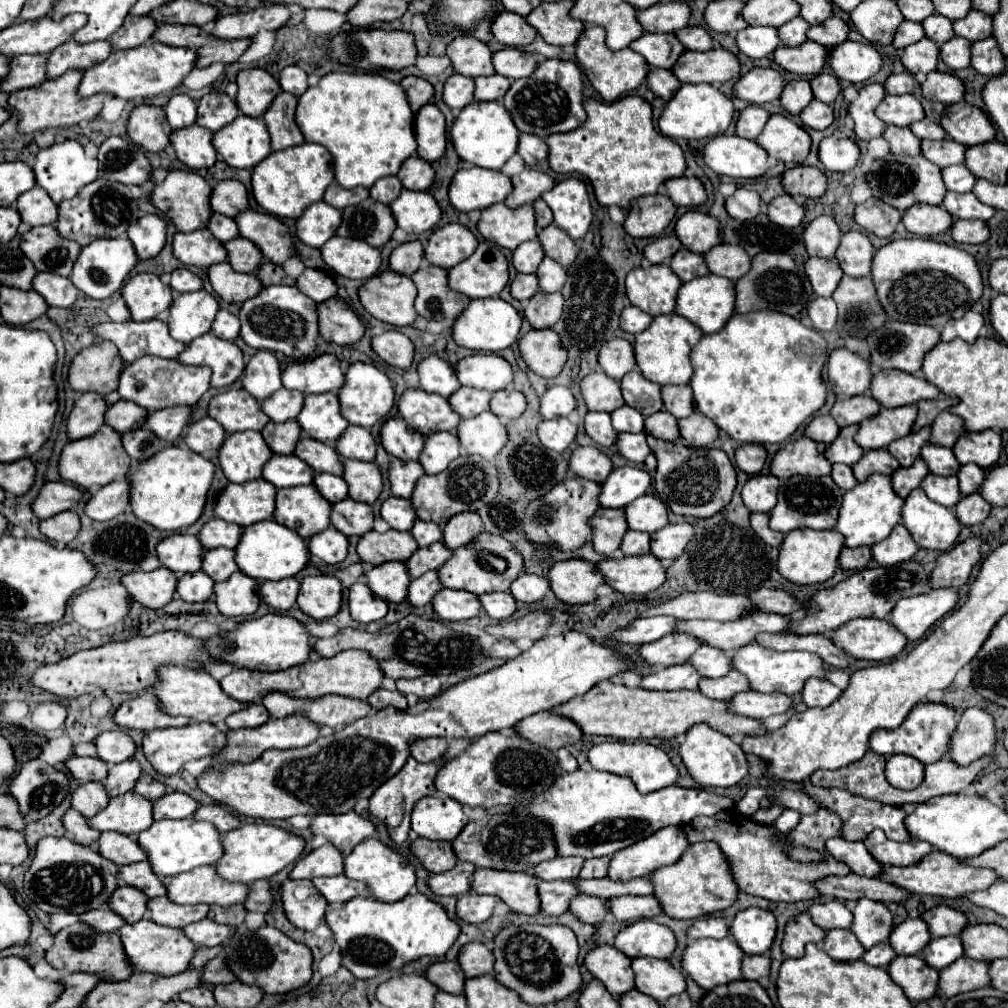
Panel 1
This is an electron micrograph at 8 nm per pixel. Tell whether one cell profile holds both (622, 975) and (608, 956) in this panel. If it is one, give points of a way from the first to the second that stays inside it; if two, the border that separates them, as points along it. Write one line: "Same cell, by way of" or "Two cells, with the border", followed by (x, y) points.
Same cell, by way of (616, 964)

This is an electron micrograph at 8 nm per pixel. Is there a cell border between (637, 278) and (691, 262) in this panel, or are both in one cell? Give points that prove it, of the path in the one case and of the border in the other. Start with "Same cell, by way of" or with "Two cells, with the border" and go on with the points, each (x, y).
Two cells, with the border (669, 264), (669, 268), (672, 269), (672, 271), (680, 278), (680, 281), (682, 281), (682, 283)

